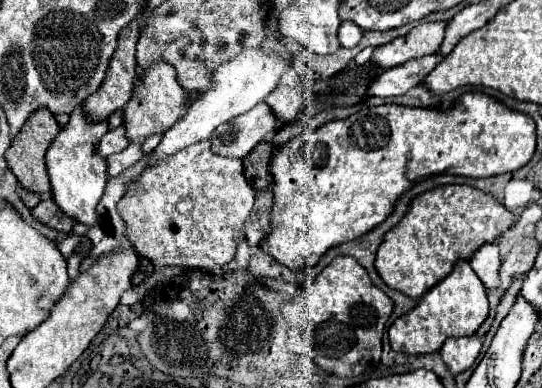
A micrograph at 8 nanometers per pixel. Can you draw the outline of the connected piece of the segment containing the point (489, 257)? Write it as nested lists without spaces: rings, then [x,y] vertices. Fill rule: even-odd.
[[[496,243],[482,245],[474,253],[474,257],[470,261],[474,273],[480,277],[480,281],[484,283],[486,289],[494,289],[494,287],[500,285],[500,275],[498,275],[500,263],[502,261],[500,261],[500,253],[498,253],[498,245]]]

